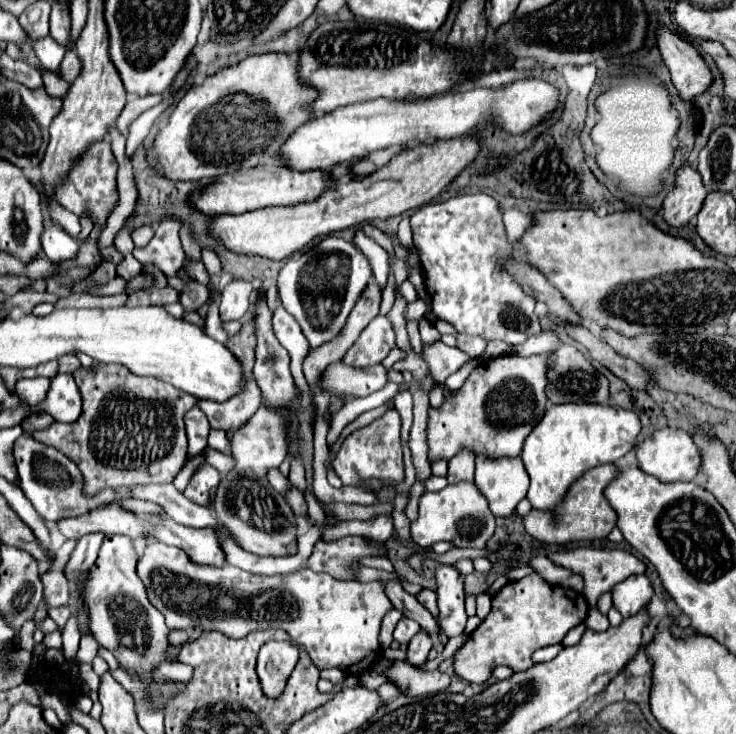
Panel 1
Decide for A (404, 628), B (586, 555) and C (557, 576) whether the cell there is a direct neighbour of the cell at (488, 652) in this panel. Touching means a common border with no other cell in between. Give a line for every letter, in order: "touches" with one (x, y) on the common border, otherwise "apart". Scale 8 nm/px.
A: apart
B: touches (585, 598)
C: touches (556, 585)

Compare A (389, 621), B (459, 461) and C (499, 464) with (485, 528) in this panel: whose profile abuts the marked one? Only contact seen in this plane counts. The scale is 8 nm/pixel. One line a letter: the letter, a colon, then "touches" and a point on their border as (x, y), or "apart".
A: apart
B: touches (460, 481)
C: touches (486, 498)

